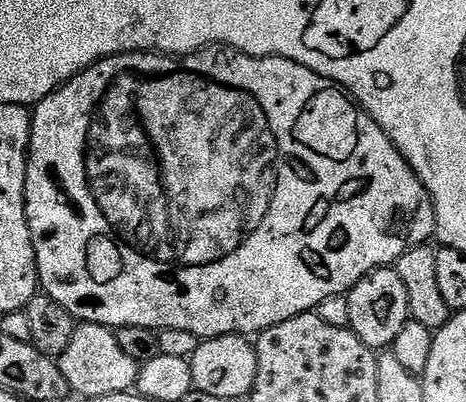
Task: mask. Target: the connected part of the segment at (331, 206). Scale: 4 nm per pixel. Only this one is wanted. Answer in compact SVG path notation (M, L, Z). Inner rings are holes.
M213 46L203 48L200 52L192 52L189 56L174 57L165 56L159 52L127 52L117 56L107 56L99 60L86 70L82 70L77 76L68 80L56 91L40 101L31 109L32 114L32 137L28 147L28 169L26 170L26 186L24 187L24 209L32 235L32 245L36 255L36 274L39 287L43 295L54 298L77 321L85 324L105 324L113 330L126 326L146 326L147 328L169 328L170 330L187 330L200 340L213 340L219 336L247 336L255 337L265 332L270 326L278 322L286 322L303 312L316 310L320 303L335 295L343 296L352 291L352 288L362 278L366 278L375 268L386 268L395 265L406 250L416 248L419 244L428 244L436 234L436 215L432 205L432 195L426 190L426 186L416 177L414 170L402 158L402 154L390 142L390 138L343 88L332 83L331 80L314 74L306 66L298 62L290 62L281 56L248 56L245 52L236 52L232 48Z

